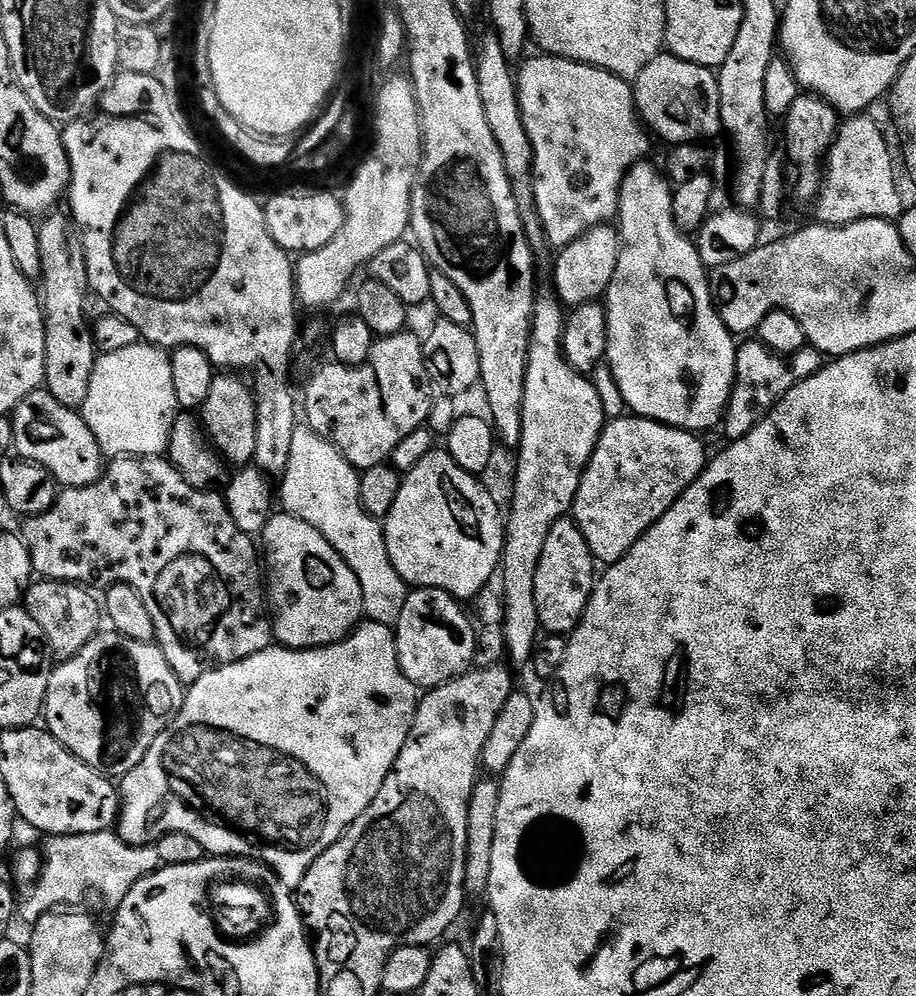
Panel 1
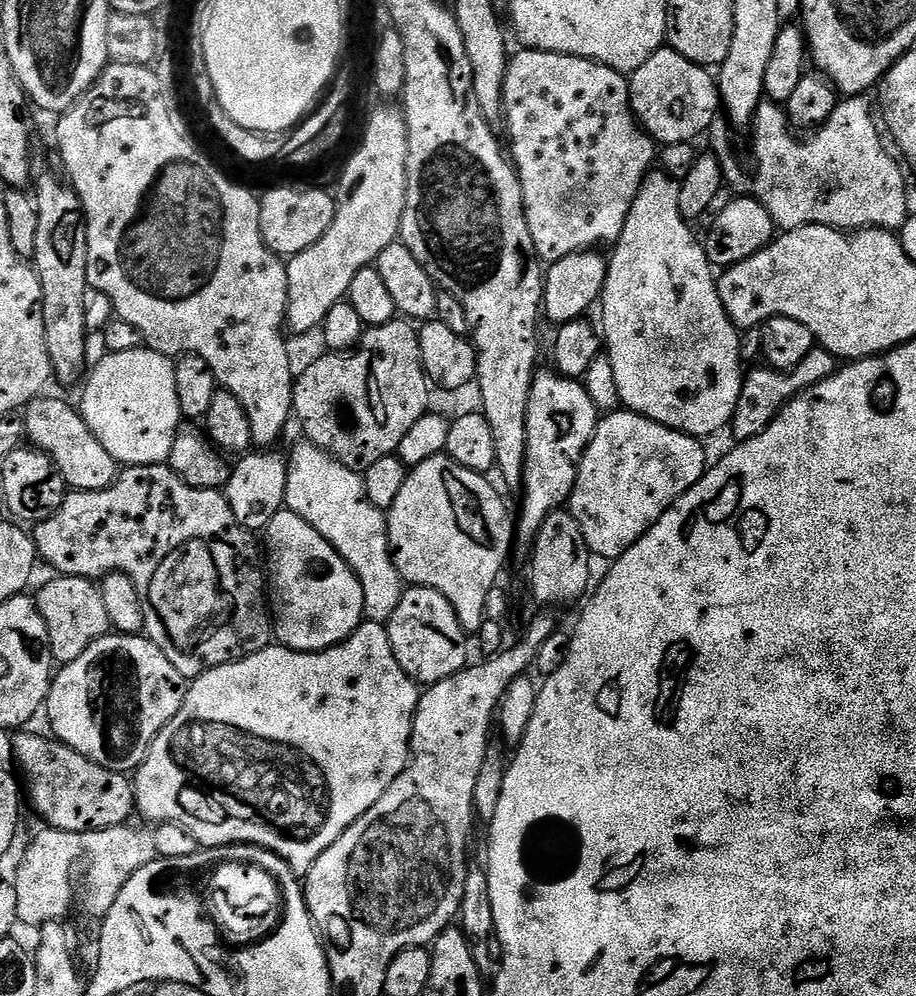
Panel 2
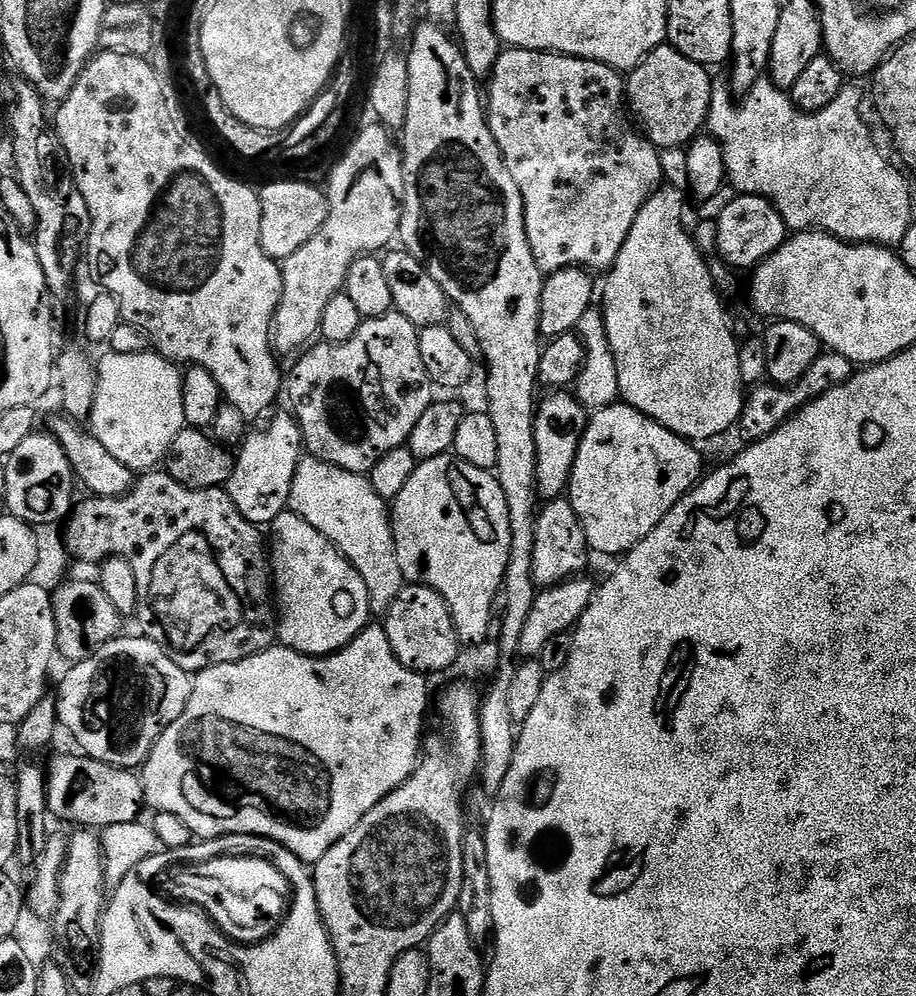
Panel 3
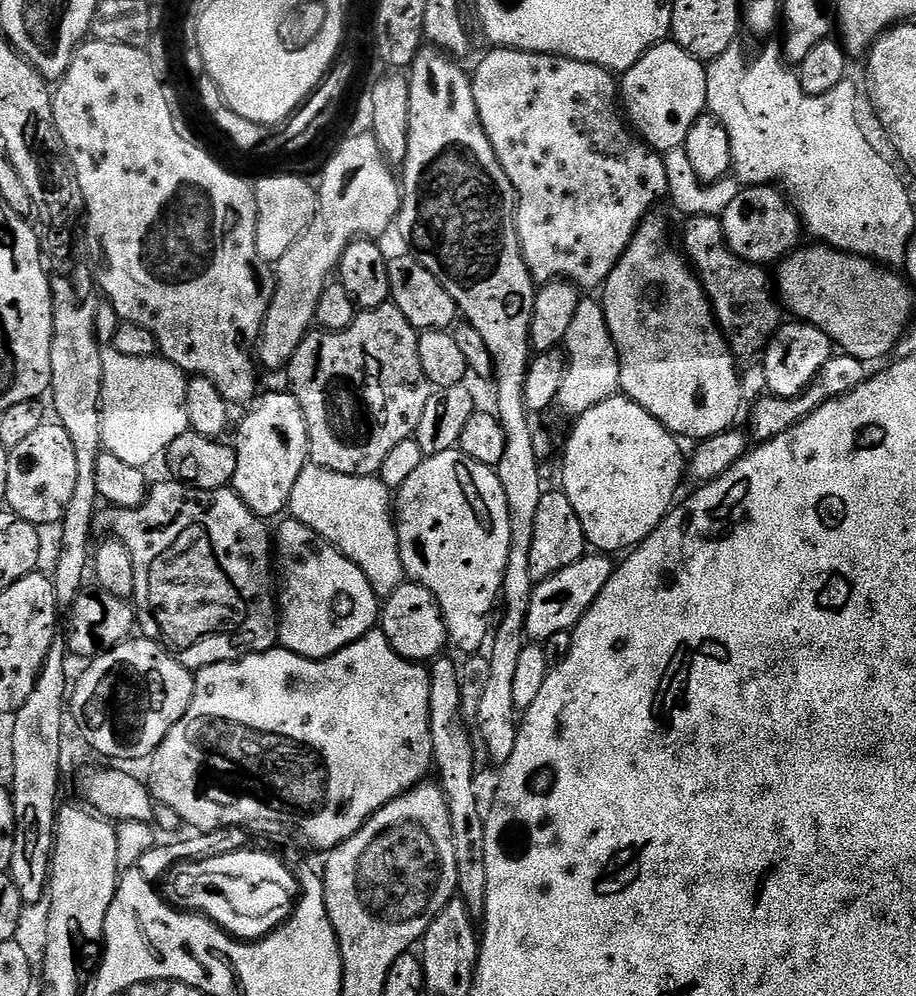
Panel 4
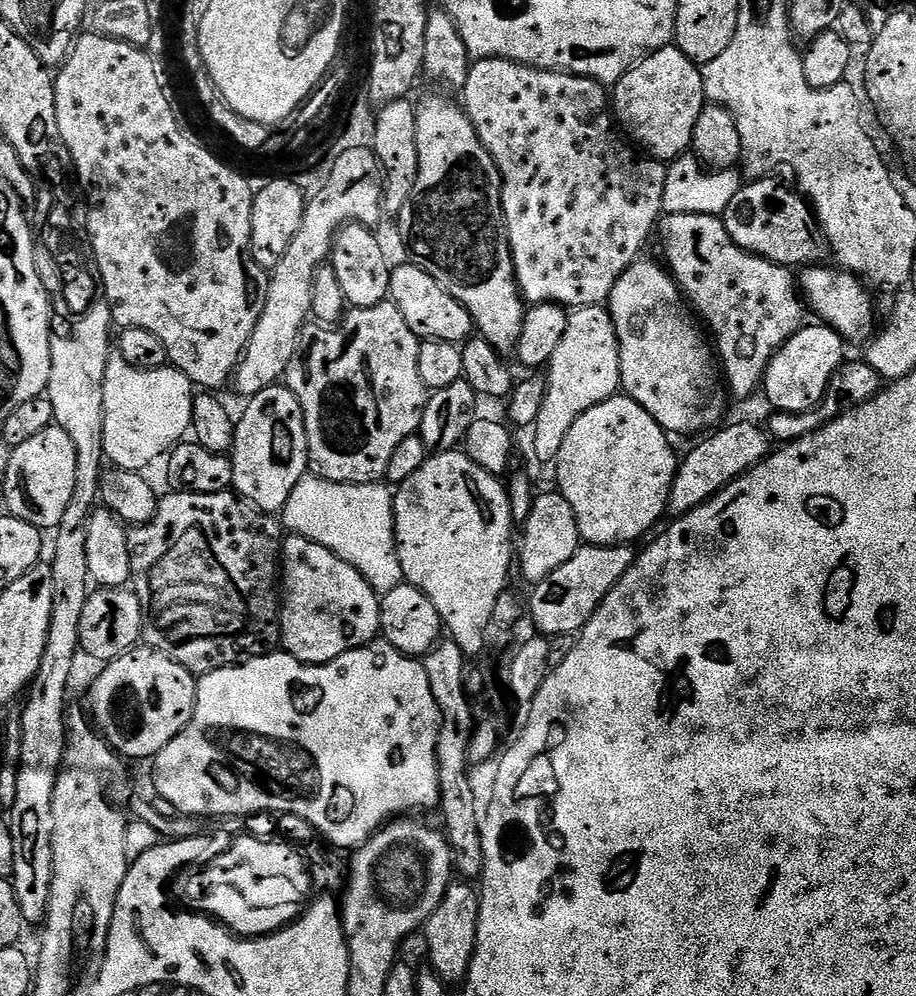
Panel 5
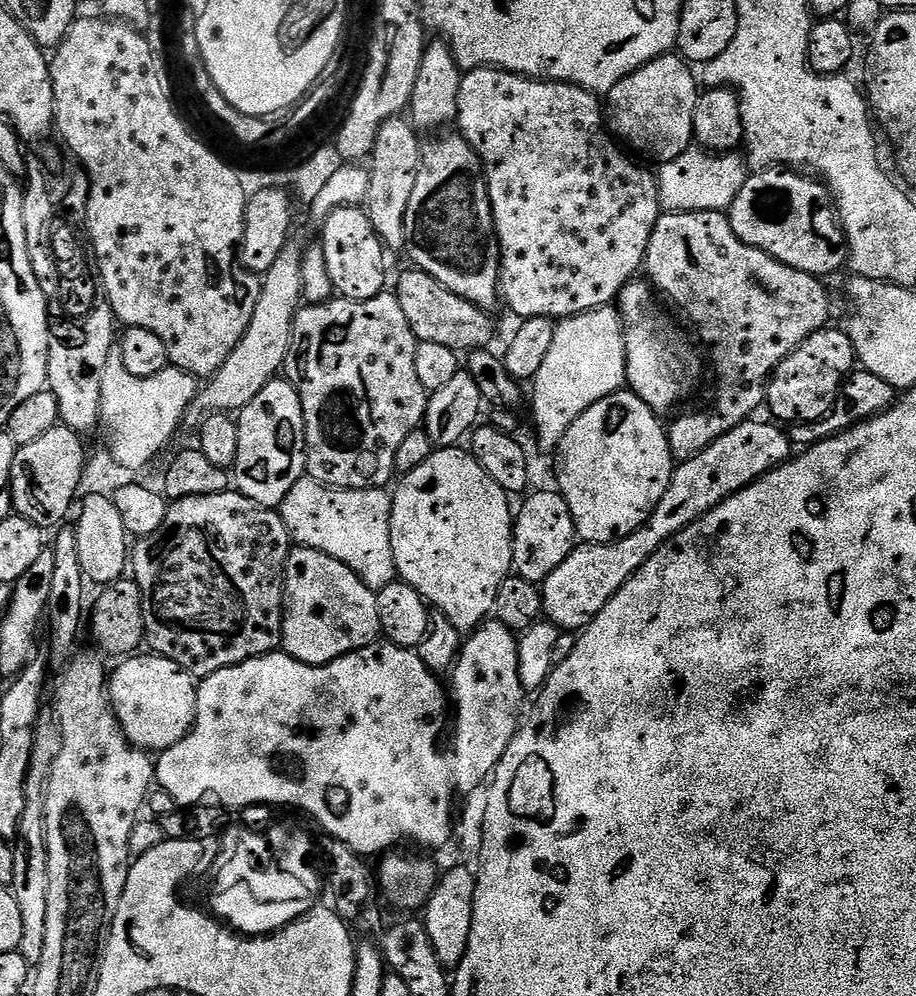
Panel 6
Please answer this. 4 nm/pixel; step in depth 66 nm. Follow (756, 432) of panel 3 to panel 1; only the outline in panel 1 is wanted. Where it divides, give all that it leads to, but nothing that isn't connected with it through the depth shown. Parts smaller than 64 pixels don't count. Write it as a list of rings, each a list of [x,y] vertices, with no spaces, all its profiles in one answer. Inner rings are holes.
[[[748,338],[736,349],[736,377],[730,394],[730,402],[726,419],[722,424],[722,432],[728,435],[729,441],[741,440],[770,414],[775,406],[788,391],[800,380],[810,378],[818,374],[818,370],[824,367],[826,357],[816,348],[806,346],[798,350],[790,357],[782,357],[777,352],[771,352],[758,338]]]

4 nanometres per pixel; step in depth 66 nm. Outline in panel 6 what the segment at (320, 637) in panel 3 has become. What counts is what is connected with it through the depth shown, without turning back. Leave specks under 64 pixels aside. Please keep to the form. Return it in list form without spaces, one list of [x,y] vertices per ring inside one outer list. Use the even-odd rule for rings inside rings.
[[[293,547],[284,567],[283,651],[303,664],[323,666],[375,643],[380,635],[376,592],[330,554]]]

